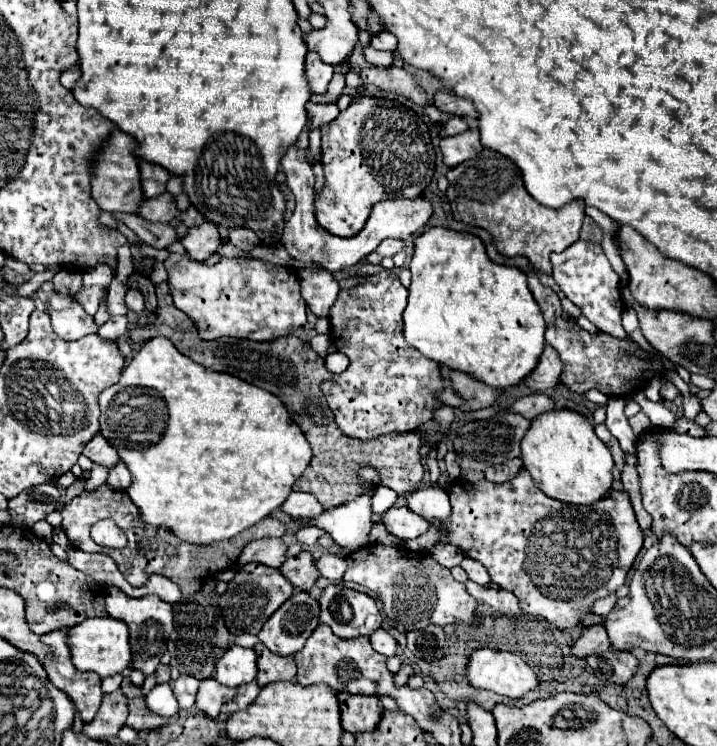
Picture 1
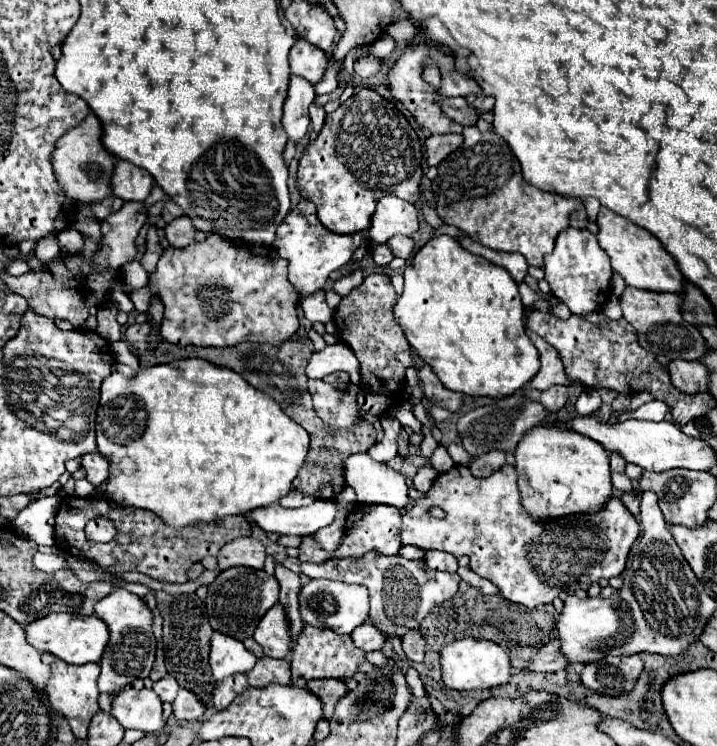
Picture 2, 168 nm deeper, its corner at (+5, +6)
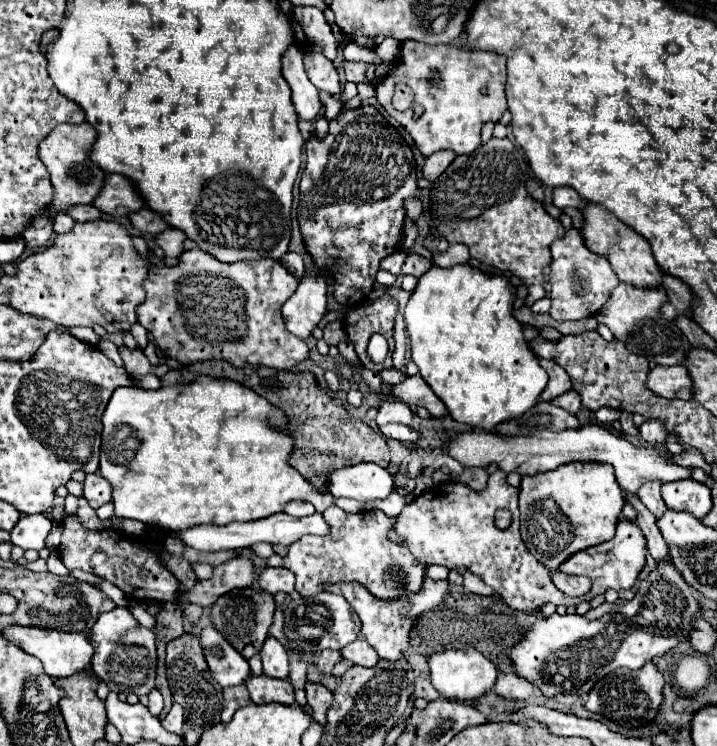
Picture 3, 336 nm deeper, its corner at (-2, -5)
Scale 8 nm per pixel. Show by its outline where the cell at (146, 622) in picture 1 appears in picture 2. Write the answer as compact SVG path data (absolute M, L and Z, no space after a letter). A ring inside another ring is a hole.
M114 589L108 597L96 603L96 617L98 615L110 629L108 649L104 651L104 659L100 661L102 673L98 677L98 689L104 693L112 693L120 691L124 685L132 685L136 679L146 679L156 655L156 639L152 633L154 613L148 603L126 589Z

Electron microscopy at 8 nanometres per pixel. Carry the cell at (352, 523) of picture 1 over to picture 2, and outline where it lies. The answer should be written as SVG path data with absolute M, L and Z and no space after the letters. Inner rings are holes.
M316 499L312 505L286 509L278 503L254 509L246 517L262 527L268 533L282 533L282 535L312 535L318 529L330 525L336 519L338 501L330 499Z

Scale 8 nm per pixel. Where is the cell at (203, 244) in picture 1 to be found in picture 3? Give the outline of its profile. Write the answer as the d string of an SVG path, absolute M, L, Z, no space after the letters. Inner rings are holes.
M167 228L165 232L155 236L155 244L165 252L163 260L167 266L175 266L179 262L179 254L183 252L183 232L175 230L175 228Z

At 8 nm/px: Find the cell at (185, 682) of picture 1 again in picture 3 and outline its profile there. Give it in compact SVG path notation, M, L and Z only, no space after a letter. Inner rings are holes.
M151 690L149 692L149 704L147 704L147 708L149 708L149 712L153 716L159 716L161 714L161 710L163 710L163 696L157 690Z

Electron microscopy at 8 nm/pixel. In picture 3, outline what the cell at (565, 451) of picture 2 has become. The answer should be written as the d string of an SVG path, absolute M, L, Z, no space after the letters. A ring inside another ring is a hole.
M565 464L551 472L539 476L523 476L523 486L519 494L519 508L521 508L521 538L527 544L527 550L541 562L551 576L551 582L557 590L565 592L567 596L583 596L591 588L591 580L583 576L567 576L559 572L559 566L579 550L597 546L601 542L611 540L615 536L615 526L621 514L621 492L619 484L615 484L615 474L607 464Z

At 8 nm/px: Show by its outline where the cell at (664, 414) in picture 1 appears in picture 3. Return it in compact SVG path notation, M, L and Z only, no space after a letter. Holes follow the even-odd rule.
M647 420L641 426L641 440L647 444L653 444L655 448L665 448L672 454L680 454L683 449L678 443L667 440L667 432L659 420Z

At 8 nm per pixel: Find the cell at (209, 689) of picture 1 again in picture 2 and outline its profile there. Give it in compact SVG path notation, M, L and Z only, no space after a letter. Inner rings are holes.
M180 689L174 703L174 715L180 721L192 721L192 719L202 719L206 713L206 703L190 689Z

